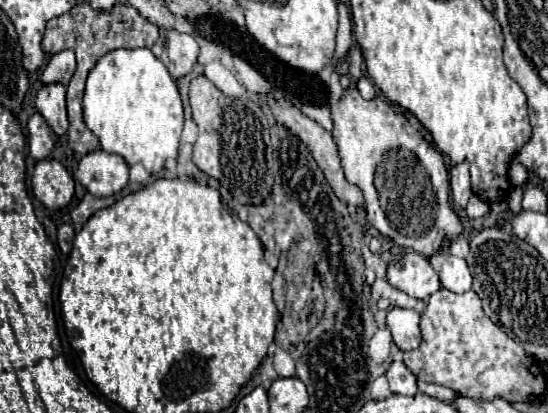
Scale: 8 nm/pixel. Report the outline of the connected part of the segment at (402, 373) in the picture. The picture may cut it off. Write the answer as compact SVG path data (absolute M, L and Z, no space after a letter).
M392 362L386 370L386 378L394 394L404 394L404 396L416 394L416 376L406 368L404 362Z

